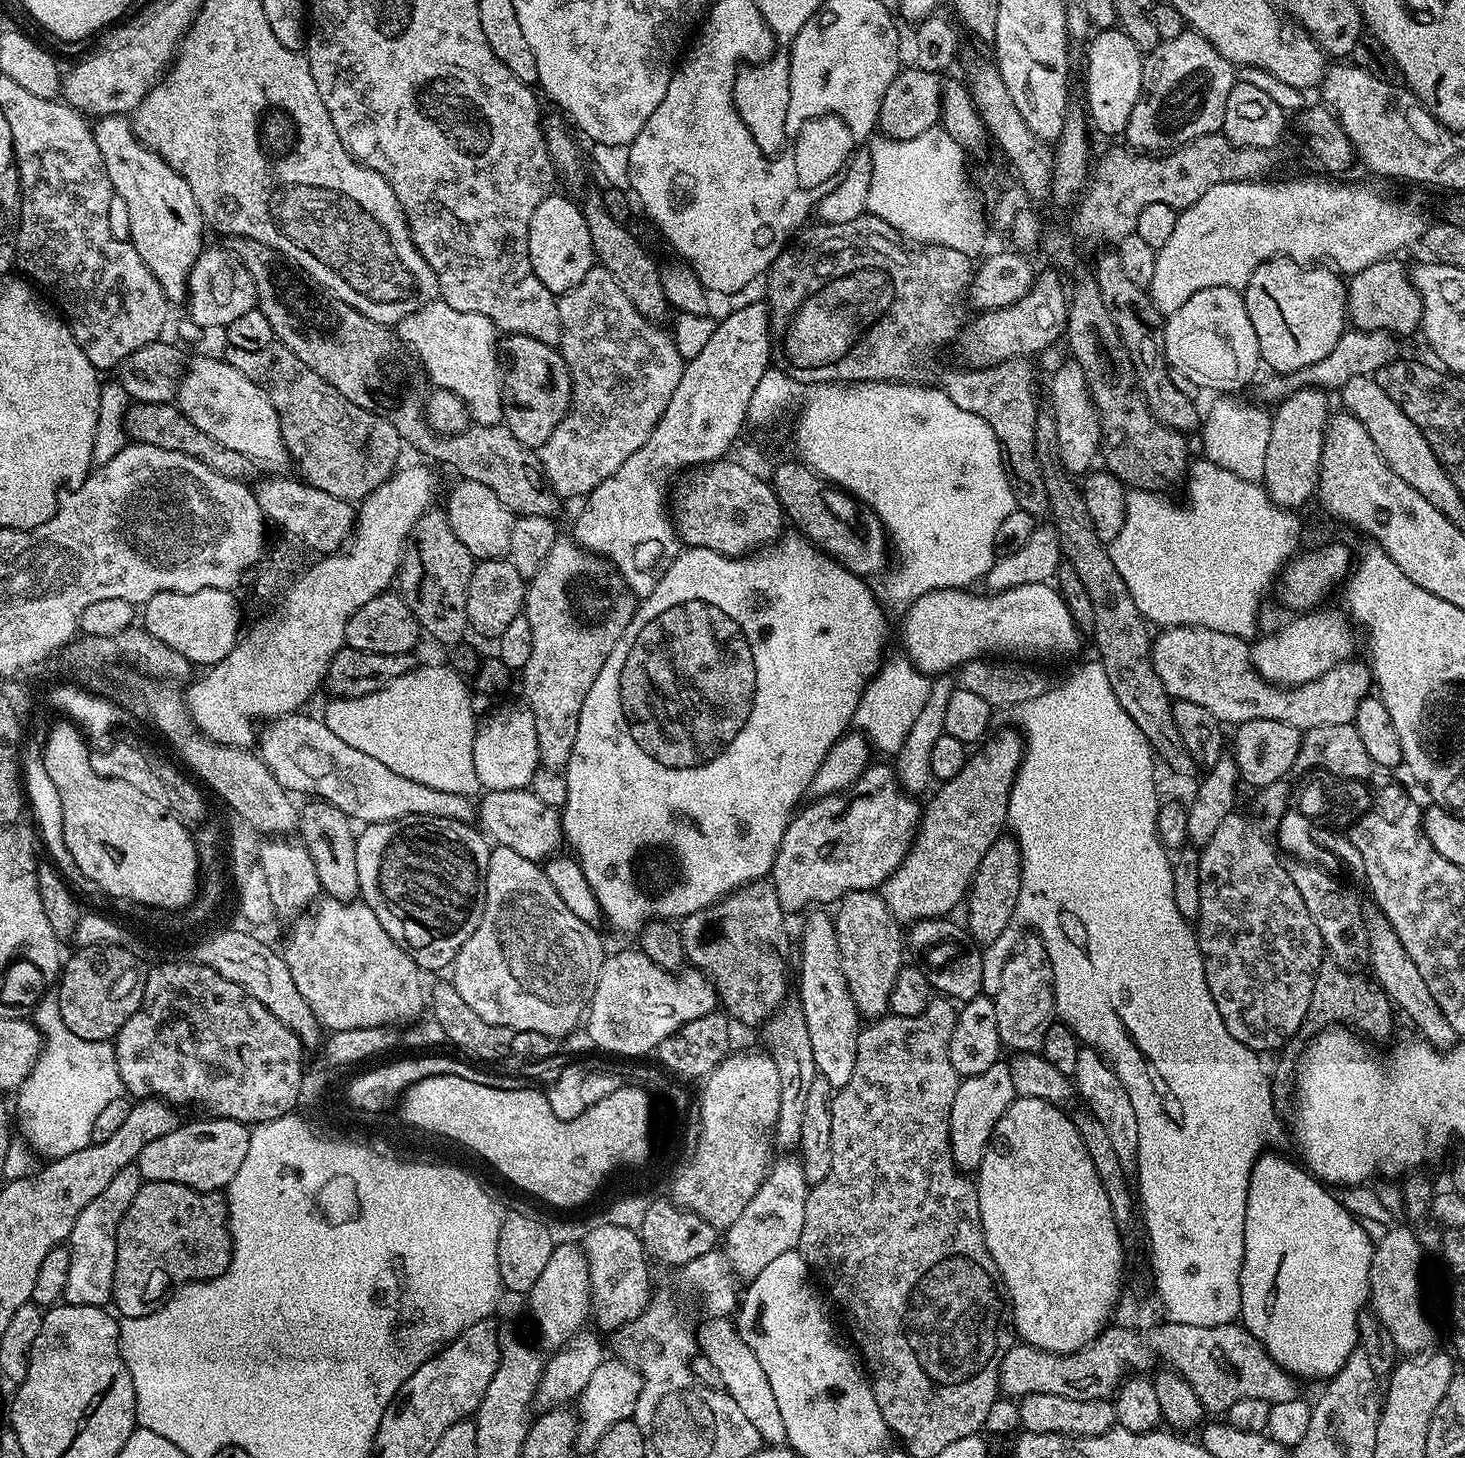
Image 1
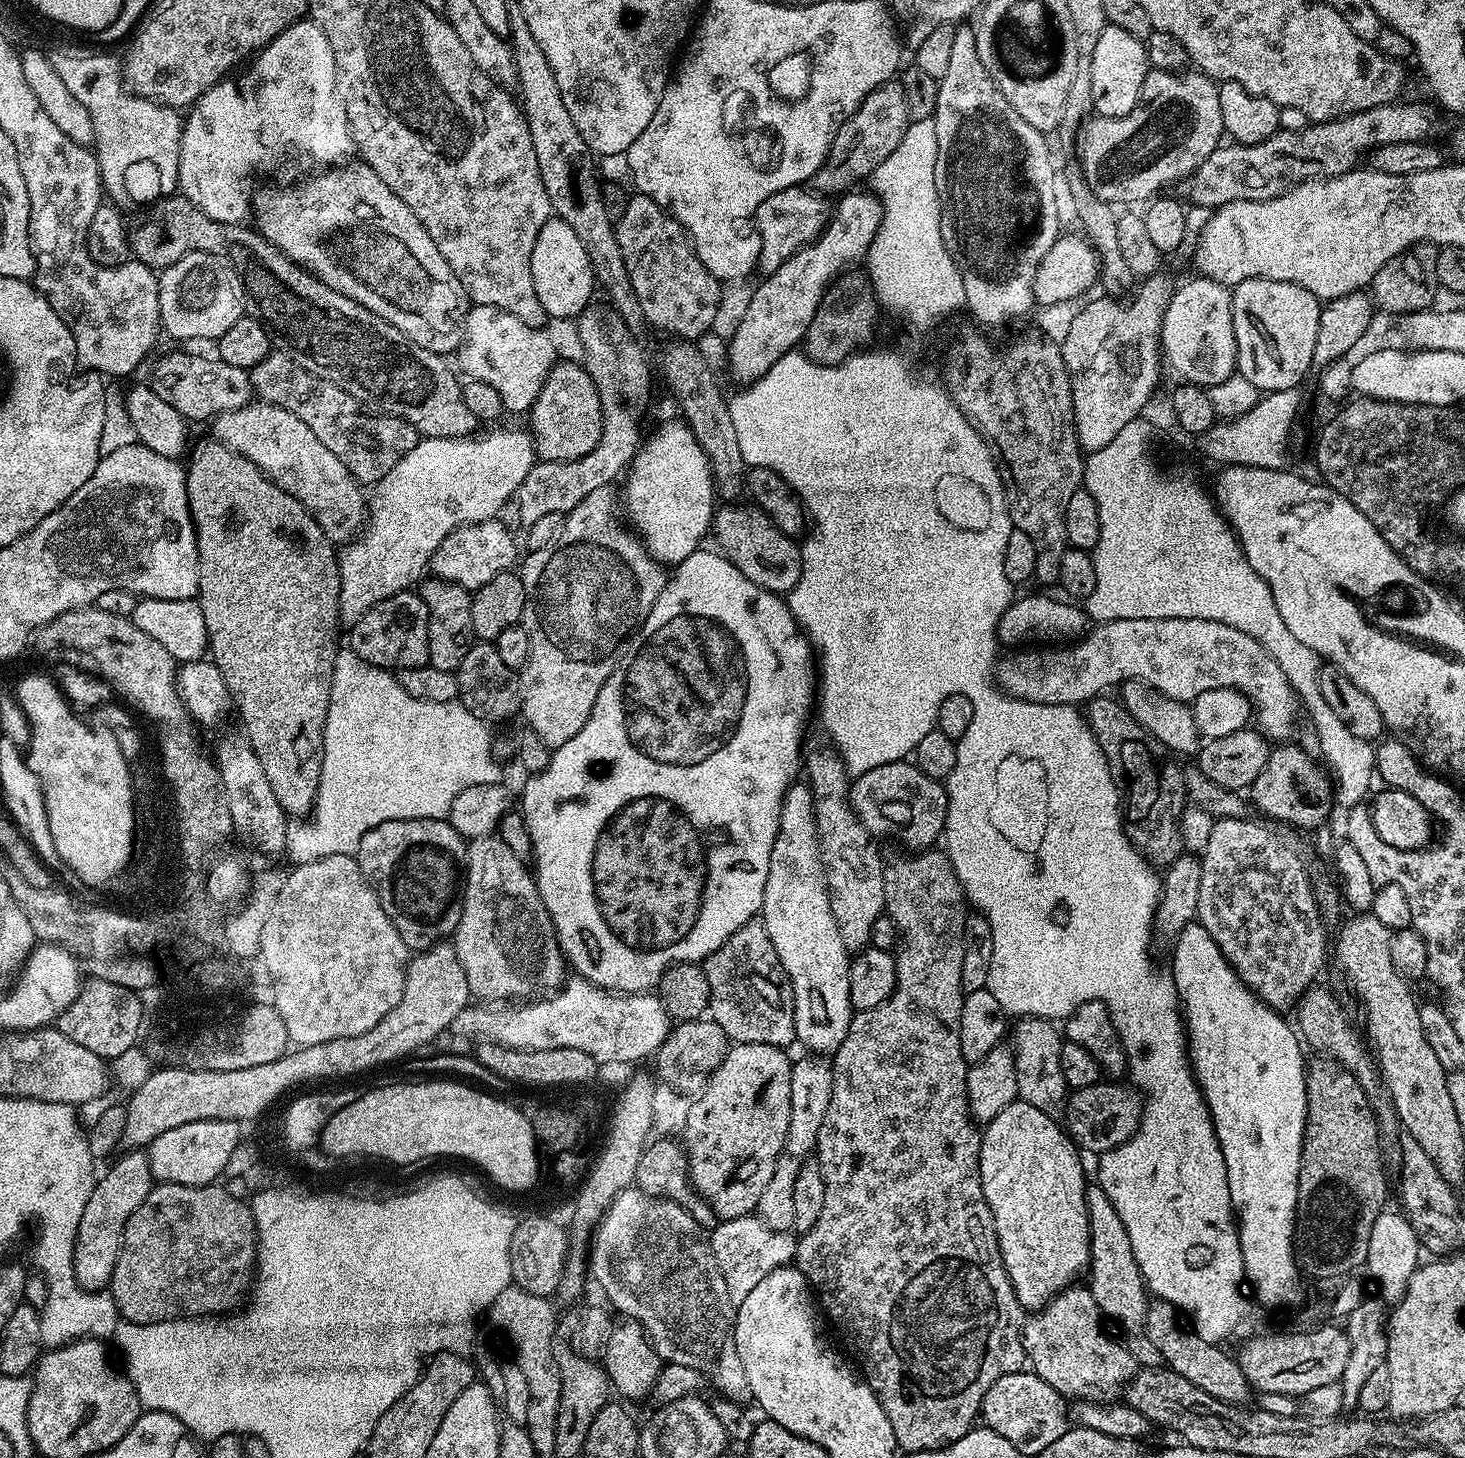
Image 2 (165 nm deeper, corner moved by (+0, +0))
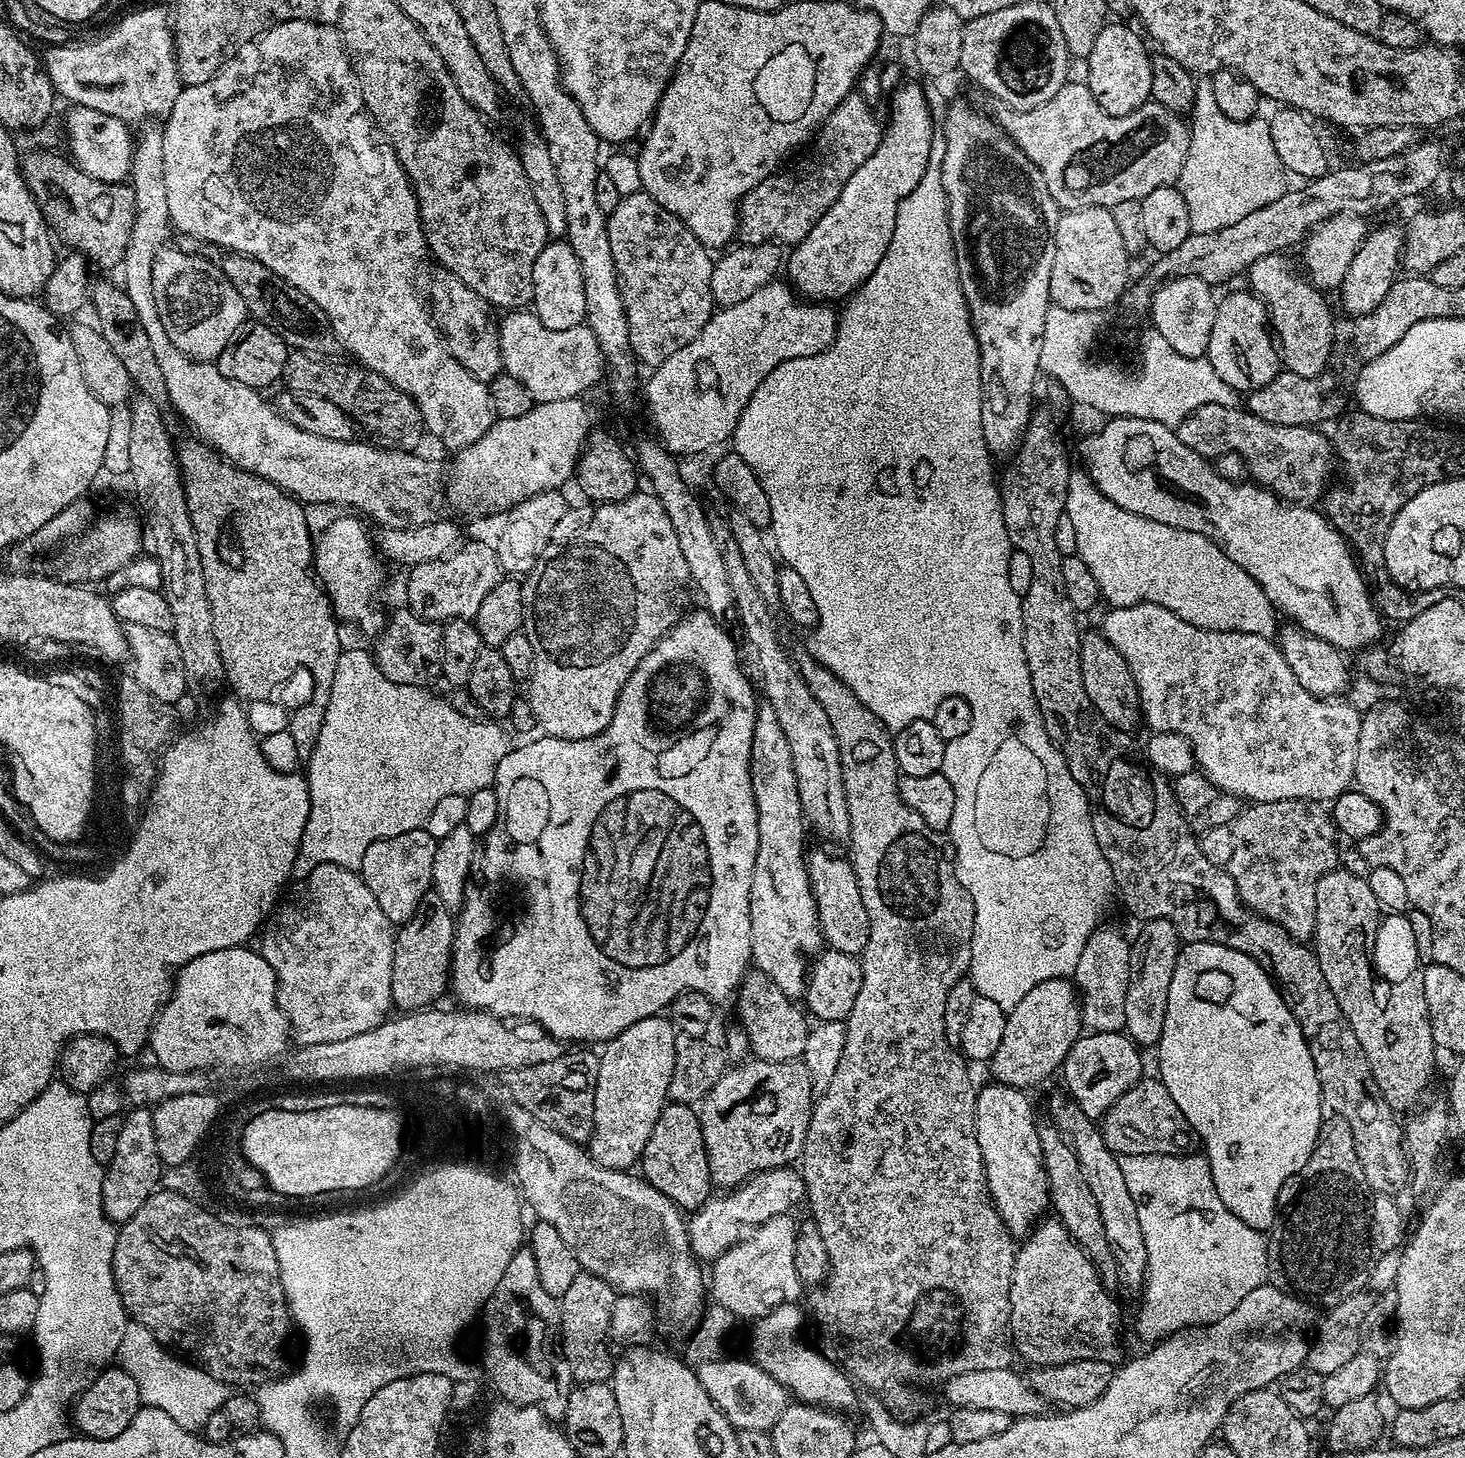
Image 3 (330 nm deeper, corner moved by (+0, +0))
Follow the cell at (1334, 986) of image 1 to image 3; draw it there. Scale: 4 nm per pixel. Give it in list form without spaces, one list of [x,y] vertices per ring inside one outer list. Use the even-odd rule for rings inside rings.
[[[1327,1117],[1320,1126],[1315,1148],[1310,1154],[1302,1173],[1302,1181],[1282,1186],[1276,1203],[1279,1216],[1267,1233],[1268,1279],[1287,1296],[1296,1296],[1313,1306],[1331,1306],[1348,1296],[1361,1293],[1368,1285],[1370,1269],[1374,1263],[1374,1249],[1369,1238],[1370,1214],[1374,1195],[1362,1164],[1354,1150],[1354,1138],[1349,1123],[1340,1117]]]

